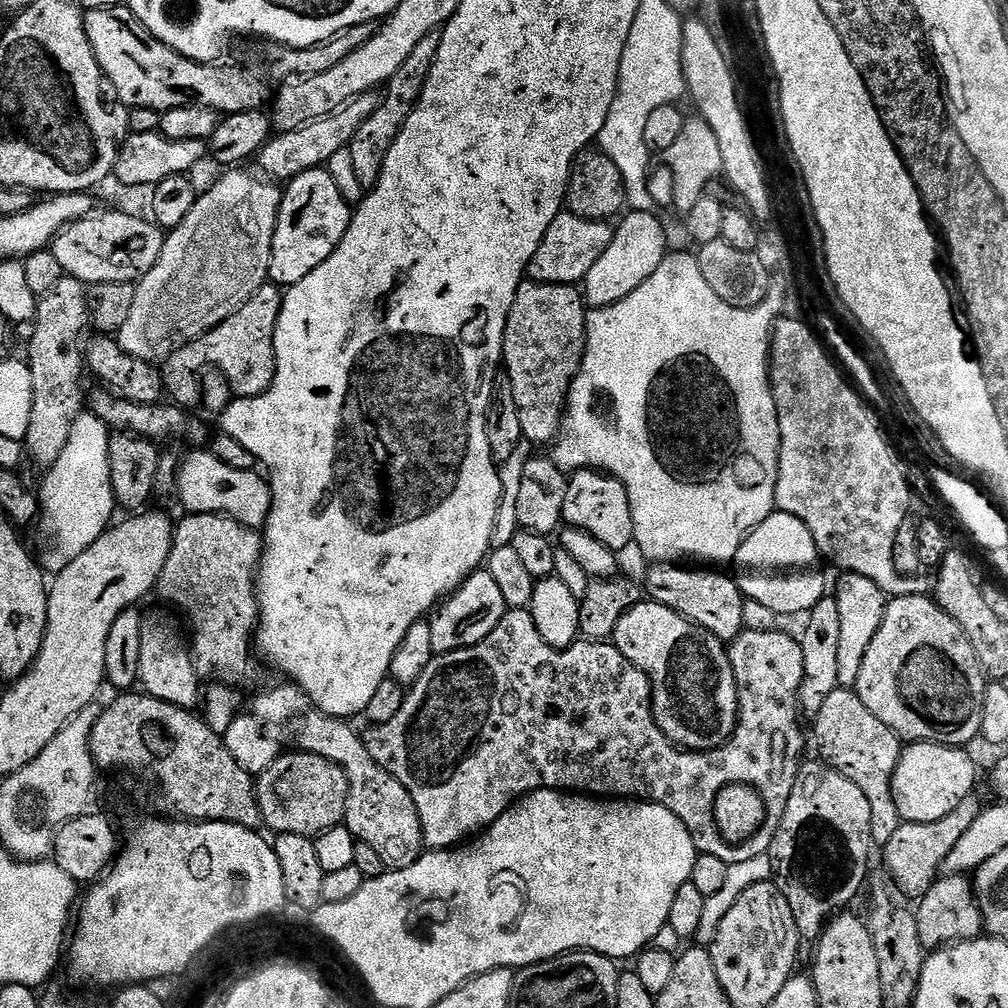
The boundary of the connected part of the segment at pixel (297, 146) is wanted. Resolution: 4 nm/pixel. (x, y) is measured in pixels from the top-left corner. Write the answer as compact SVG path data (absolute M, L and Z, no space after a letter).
M375 91L364 92L321 120L313 120L289 132L276 132L258 153L259 171L273 181L287 182L298 174L306 174L306 170L327 166L338 150L347 148L354 134L358 134L362 122L366 122L366 118L378 110L380 102L381 97Z

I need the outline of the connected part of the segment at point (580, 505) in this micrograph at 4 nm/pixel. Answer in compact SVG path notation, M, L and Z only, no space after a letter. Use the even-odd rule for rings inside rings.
M581 468L568 476L563 523L570 528L586 530L586 534L598 538L602 546L617 554L623 553L623 548L631 549L636 538L626 486L622 486L618 478L595 468Z

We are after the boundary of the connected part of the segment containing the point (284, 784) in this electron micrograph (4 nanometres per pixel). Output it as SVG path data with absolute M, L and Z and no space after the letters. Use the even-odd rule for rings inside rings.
M299 750L285 751L276 759L274 766L267 768L256 780L256 797L262 810L263 827L273 828L273 833L302 834L317 837L321 832L337 827L344 819L348 801L348 779L343 768L324 756Z

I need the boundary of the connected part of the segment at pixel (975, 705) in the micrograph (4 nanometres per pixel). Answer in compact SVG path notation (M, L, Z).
M925 594L923 596L897 596L889 599L886 618L882 618L882 626L878 626L878 634L874 634L874 642L870 642L870 647L866 650L866 658L862 662L862 671L858 674L858 682L854 690L862 698L866 710L870 710L870 714L874 714L874 718L878 718L878 722L890 726L890 730L894 730L897 736L905 741L968 746L972 739L980 736L982 702L988 686L989 681L986 679L984 667L980 665L978 654L974 650L970 638L966 638L962 626L958 622L954 622L954 618L950 618L950 614L946 614L946 610L942 610L942 606L937 604L931 595Z

